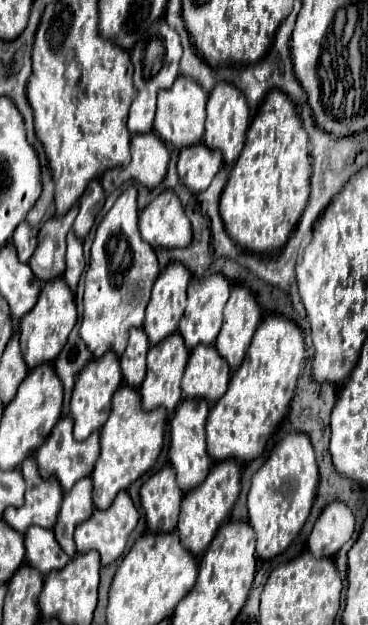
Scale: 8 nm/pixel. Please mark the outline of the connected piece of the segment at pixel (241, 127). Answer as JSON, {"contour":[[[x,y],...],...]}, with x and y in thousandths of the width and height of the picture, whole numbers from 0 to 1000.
{"contour":[[[590,133],[563,158],[563,194],[557,194],[557,216],[552,216],[552,229],[568,238],[590,238],[606,248],[606,258],[617,264],[633,264],[633,258],[644,254],[644,245],[655,245],[655,232],[666,229],[666,213],[677,203],[677,171],[671,171],[671,158],[660,152],[655,142],[644,142],[628,133]]]}

